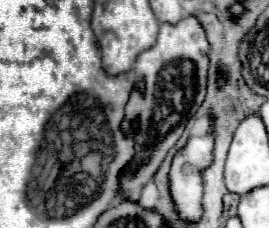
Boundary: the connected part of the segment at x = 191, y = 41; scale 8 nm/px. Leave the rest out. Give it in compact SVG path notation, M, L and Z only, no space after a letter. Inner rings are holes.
M186 16L178 24L162 24L156 44L142 52L134 64L132 78L138 82L144 82L144 90L134 88L130 94L130 100L126 104L126 116L120 126L124 134L132 130L132 122L138 120L138 128L134 132L134 158L124 166L120 172L120 196L130 202L138 202L142 188L152 180L158 166L166 158L168 150L178 142L178 138L184 132L184 126L188 118L200 108L204 96L206 96L206 72L208 72L208 42L206 34L200 26L200 22L194 16ZM180 58L188 58L194 64L194 78L180 78L180 80L166 80L162 78L164 66L168 62L180 62Z

